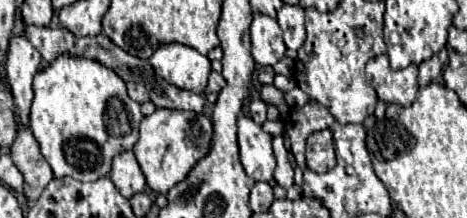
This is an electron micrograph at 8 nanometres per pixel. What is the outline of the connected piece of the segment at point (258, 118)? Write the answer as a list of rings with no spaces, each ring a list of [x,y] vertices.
[[[251,98],[251,102],[249,102],[249,114],[251,114],[251,118],[257,122],[257,124],[263,124],[267,118],[265,118],[265,114],[267,114],[267,104],[263,102],[263,100],[259,100],[259,98]]]

